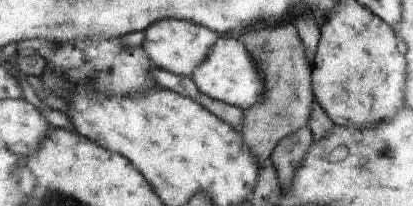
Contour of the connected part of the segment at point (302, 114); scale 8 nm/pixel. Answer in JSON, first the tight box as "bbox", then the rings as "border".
{"bbox":[236,22,315,167],"border":[[[292,22],[268,25],[266,29],[248,27],[248,31],[242,31],[238,39],[245,45],[259,73],[263,92],[252,107],[243,109],[243,120],[236,131],[261,167],[266,166],[266,161],[282,138],[307,125],[315,99],[311,80],[312,61],[306,57],[302,40]]]}

